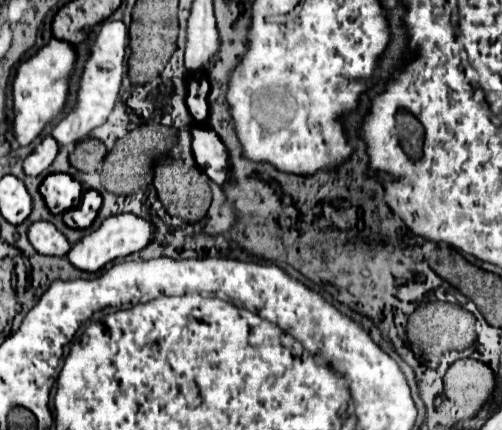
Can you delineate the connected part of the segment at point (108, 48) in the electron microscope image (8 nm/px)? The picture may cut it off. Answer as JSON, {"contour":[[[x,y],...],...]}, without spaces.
{"contour":[[[108,20],[102,24],[102,30],[98,32],[96,42],[92,44],[92,56],[84,68],[84,76],[80,80],[80,92],[78,102],[74,110],[64,116],[52,130],[52,136],[62,144],[76,144],[90,136],[90,132],[98,126],[102,126],[108,120],[110,110],[120,100],[120,86],[122,76],[126,74],[126,46],[128,46],[128,26],[122,20]]]}

